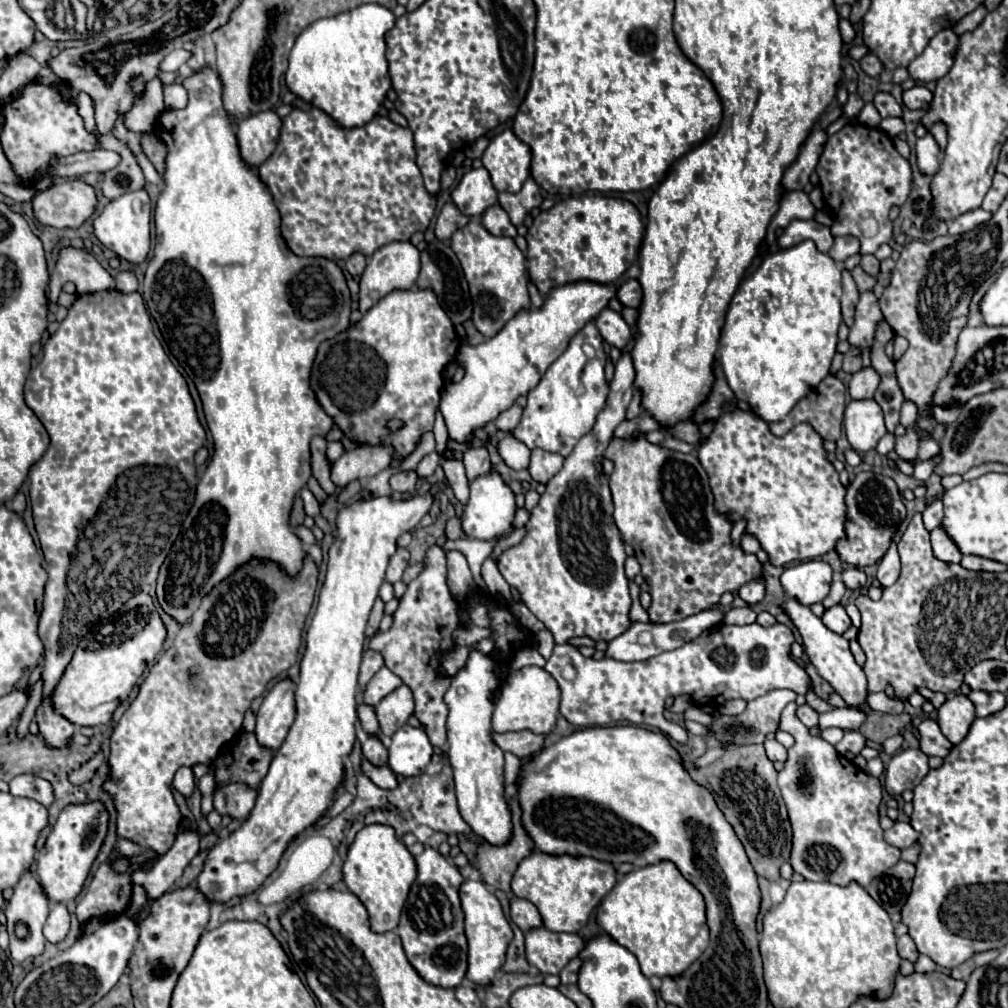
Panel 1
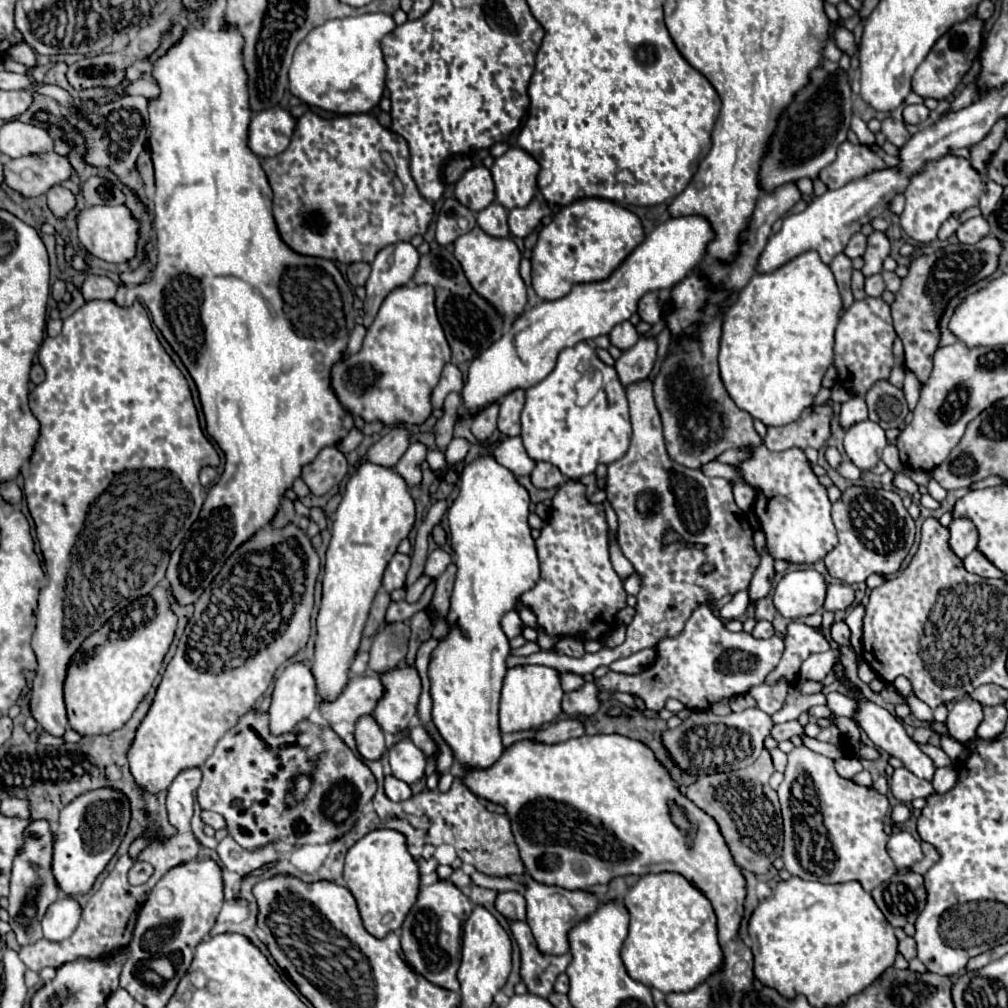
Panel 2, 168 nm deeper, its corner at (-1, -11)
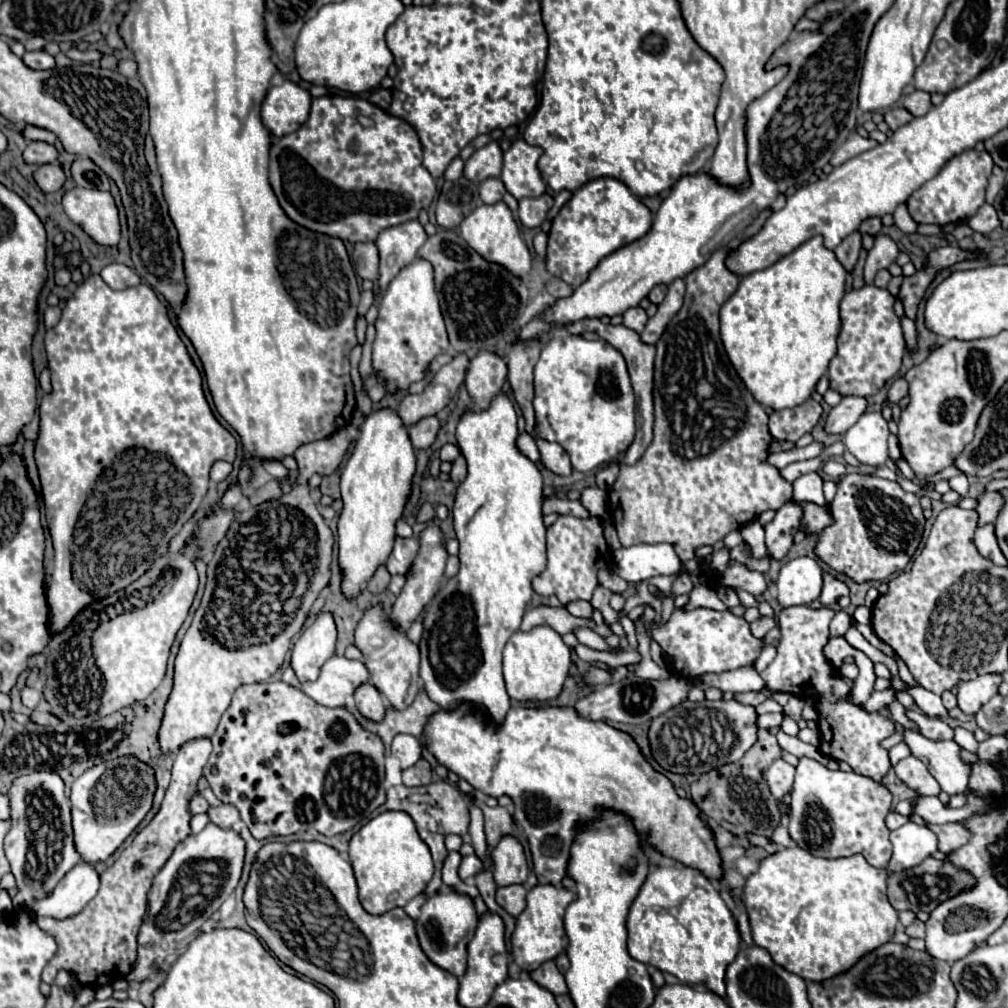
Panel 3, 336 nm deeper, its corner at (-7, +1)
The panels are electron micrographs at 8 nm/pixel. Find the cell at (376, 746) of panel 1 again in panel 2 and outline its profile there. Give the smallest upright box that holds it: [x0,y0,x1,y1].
[355,716,385,760]

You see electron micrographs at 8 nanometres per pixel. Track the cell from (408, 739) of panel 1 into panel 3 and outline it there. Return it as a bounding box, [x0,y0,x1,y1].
[391,734,421,770]

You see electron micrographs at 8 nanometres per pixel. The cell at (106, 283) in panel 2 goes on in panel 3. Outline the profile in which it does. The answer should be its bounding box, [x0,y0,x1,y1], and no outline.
[101,264,141,290]

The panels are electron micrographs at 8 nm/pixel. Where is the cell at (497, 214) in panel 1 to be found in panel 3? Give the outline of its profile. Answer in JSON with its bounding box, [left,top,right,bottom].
[479,178,505,204]

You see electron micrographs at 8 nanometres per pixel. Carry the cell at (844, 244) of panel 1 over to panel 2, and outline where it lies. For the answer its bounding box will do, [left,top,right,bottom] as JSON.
[843,232,867,260]

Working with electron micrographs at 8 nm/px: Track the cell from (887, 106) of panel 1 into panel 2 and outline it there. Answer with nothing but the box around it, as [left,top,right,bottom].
[881,116,909,146]

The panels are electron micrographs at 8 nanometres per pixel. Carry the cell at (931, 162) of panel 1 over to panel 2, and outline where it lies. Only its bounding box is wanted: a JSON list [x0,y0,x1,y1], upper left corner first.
[901,156,985,242]

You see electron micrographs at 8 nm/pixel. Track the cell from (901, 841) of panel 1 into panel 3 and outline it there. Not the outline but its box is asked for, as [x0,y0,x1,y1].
[885,822,937,874]

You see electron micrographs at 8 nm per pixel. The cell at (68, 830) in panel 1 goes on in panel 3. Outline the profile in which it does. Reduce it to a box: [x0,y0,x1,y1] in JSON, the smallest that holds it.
[71,758,155,864]

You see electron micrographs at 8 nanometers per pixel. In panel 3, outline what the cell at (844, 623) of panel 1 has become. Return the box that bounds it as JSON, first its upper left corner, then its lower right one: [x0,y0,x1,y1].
[829,610,851,636]

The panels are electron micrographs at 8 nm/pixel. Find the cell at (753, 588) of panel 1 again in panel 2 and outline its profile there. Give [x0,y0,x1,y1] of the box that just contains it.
[749,552,775,602]

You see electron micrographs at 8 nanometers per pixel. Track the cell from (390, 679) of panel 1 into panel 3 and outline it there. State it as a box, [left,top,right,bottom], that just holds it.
[297,656,369,706]

